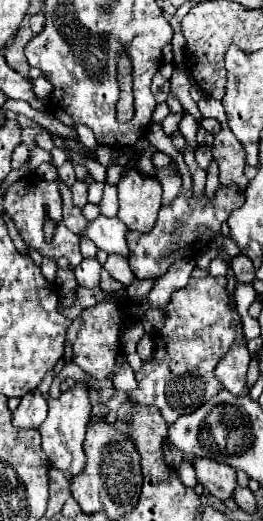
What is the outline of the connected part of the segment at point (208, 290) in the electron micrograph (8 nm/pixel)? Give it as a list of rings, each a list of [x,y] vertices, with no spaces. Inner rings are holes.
[[[190,278],[190,282],[172,294],[170,304],[166,306],[166,322],[156,332],[156,348],[150,360],[142,362],[142,368],[136,372],[138,388],[128,394],[128,398],[142,406],[156,406],[162,412],[162,418],[170,424],[178,420],[178,416],[190,414],[200,408],[206,400],[222,390],[222,382],[214,376],[216,364],[226,356],[232,344],[244,344],[242,318],[236,308],[230,306],[230,294],[226,292],[226,278]]]

